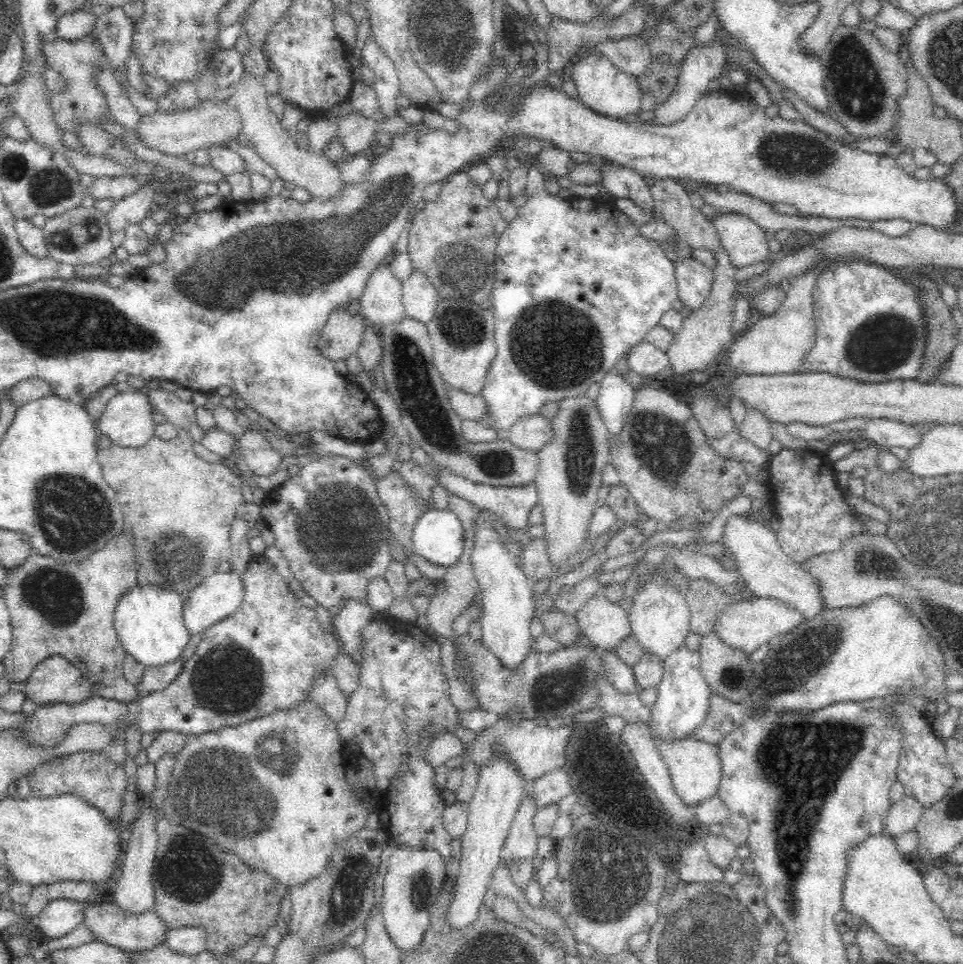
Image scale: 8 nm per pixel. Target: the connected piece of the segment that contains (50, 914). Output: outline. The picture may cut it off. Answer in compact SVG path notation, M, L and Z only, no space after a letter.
M50 899L35 921L37 929L49 939L70 934L87 917L87 904L75 899Z

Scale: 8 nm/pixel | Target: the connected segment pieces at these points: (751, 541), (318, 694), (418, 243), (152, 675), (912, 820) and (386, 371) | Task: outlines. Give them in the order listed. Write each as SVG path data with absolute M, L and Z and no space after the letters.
M734 516L730 518L726 529L728 547L732 548L739 565L739 574L746 579L751 594L783 598L784 602L795 606L806 619L814 618L828 609L820 579L804 570L801 563L785 556L777 534L768 526L752 524L752 521Z
M322 676L319 684L312 689L309 695L309 700L314 703L317 707L320 707L322 711L328 715L330 721L339 723L345 717L345 710L347 707L348 698L338 688L338 684L334 676Z
M465 169L450 174L442 182L437 197L436 200L427 202L426 208L419 210L414 218L411 217L407 247L411 264L413 267L419 267L428 275L428 278L431 278L432 284L439 291L439 298L462 296L462 298L468 298L486 309L491 309L495 252L508 222L502 217L495 200L488 200L482 193L482 186L476 184Z
M178 659L174 662L166 662L166 664L144 666L141 678L134 684L136 694L132 698L132 704L137 707L140 700L148 696L152 691L162 690L162 688L168 687L179 674L181 662L182 660Z
M904 794L898 801L892 802L890 808L884 812L883 832L896 838L898 835L914 831L923 809L920 802Z
M406 318L402 324L379 335L384 345L380 362L384 386L395 399L402 425L417 452L426 454L438 465L450 467L454 473L476 484L520 486L535 481L539 468L536 452L515 448L505 436L494 442L478 444L463 440L462 421L445 394L444 381L434 364L433 348L425 324Z

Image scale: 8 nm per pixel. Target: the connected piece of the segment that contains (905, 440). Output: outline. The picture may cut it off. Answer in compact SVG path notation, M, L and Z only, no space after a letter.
M874 418L862 431L862 437L878 448L900 447L909 451L918 448L924 436L918 428L888 419Z

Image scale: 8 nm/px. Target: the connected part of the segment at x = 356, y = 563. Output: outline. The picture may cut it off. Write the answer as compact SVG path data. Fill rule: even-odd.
M324 455L320 460L313 460L310 464L304 466L301 472L291 478L286 484L284 484L276 492L266 493L263 501L260 505L261 516L267 524L267 528L274 533L275 548L282 550L282 554L286 556L286 560L290 562L290 570L292 574L296 576L299 584L303 589L310 595L314 600L317 600L320 604L323 604L327 610L331 613L336 610L336 604L340 602L342 596L353 596L356 600L364 603L364 590L366 590L366 582L372 580L373 577L384 577L385 572L388 570L388 565L390 564L391 554L389 552L389 545L387 541L389 540L388 531L388 513L386 513L386 508L382 505L379 496L377 495L375 484L377 478L374 477L371 472L369 472L363 465L356 465L351 462L348 458L342 456L334 455Z

